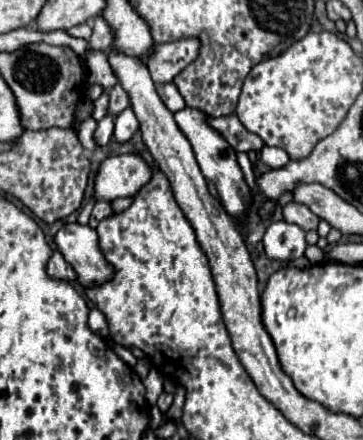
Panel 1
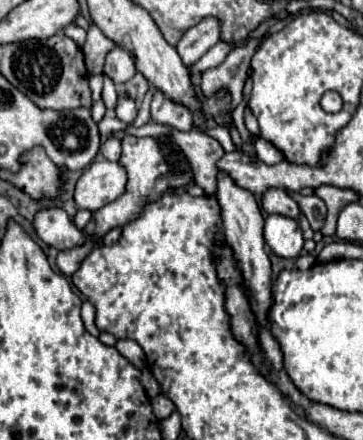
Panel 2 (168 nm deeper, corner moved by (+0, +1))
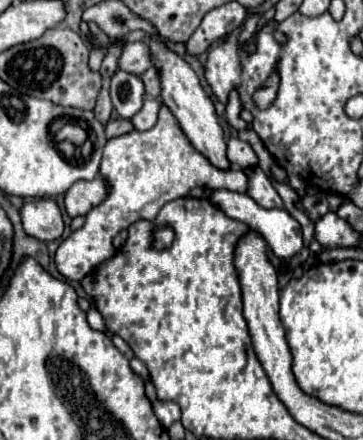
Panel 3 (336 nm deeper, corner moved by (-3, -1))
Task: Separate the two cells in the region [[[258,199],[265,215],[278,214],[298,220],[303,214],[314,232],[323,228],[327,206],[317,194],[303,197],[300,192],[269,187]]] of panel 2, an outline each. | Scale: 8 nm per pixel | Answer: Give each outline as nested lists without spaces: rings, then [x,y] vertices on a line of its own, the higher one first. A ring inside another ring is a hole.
[[[269,187],[258,199],[265,215],[278,214],[298,220],[301,214],[299,205],[284,188]]]
[[[286,190],[286,192],[299,205],[301,214],[307,217],[311,229],[314,232],[320,231],[323,228],[327,215],[327,206],[323,199],[320,199],[317,194],[303,197],[300,192],[290,190]]]

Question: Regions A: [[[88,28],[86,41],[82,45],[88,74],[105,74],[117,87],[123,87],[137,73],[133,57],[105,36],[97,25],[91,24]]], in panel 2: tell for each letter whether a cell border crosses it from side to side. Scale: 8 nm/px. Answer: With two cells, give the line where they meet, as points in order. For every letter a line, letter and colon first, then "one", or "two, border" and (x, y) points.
A: two, border (117, 47), (105, 57), (102, 69), (104, 73)

